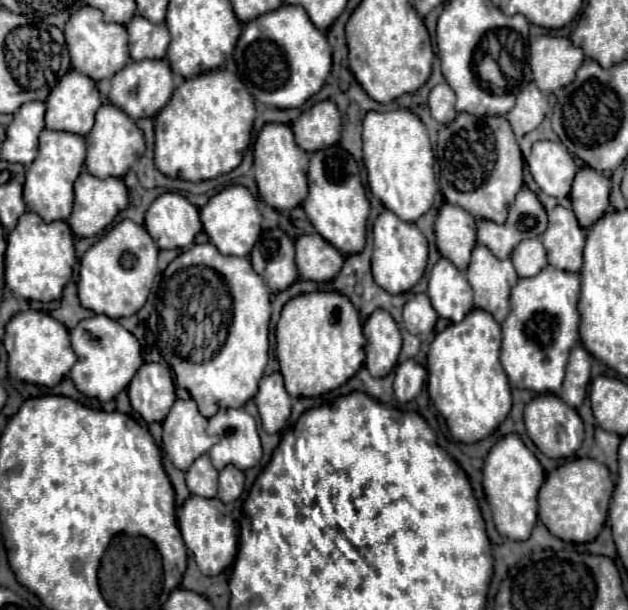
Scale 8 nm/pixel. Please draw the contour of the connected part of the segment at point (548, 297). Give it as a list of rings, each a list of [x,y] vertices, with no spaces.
[[[546,266],[532,278],[520,278],[510,294],[514,304],[510,316],[502,324],[500,362],[512,388],[534,392],[558,392],[564,380],[564,368],[572,346],[578,342],[578,294],[580,276],[574,272],[558,272]]]

